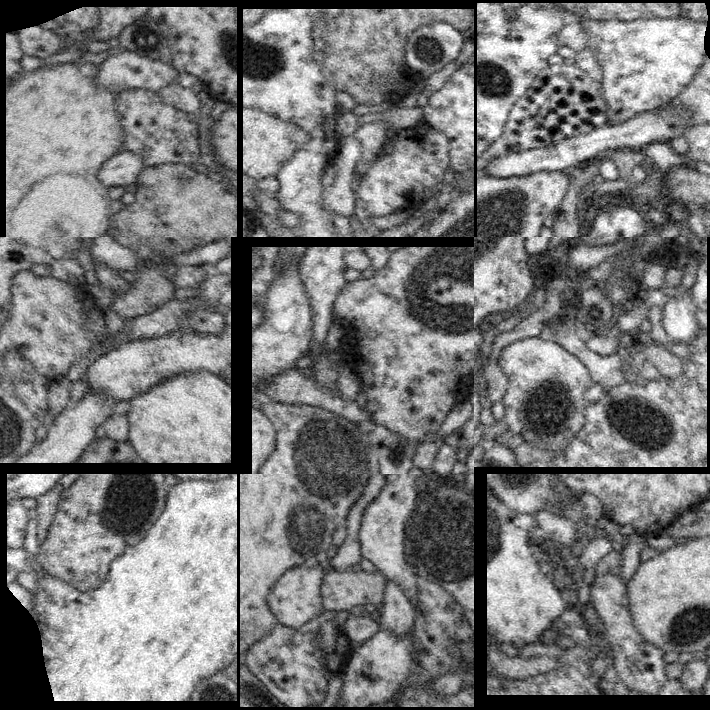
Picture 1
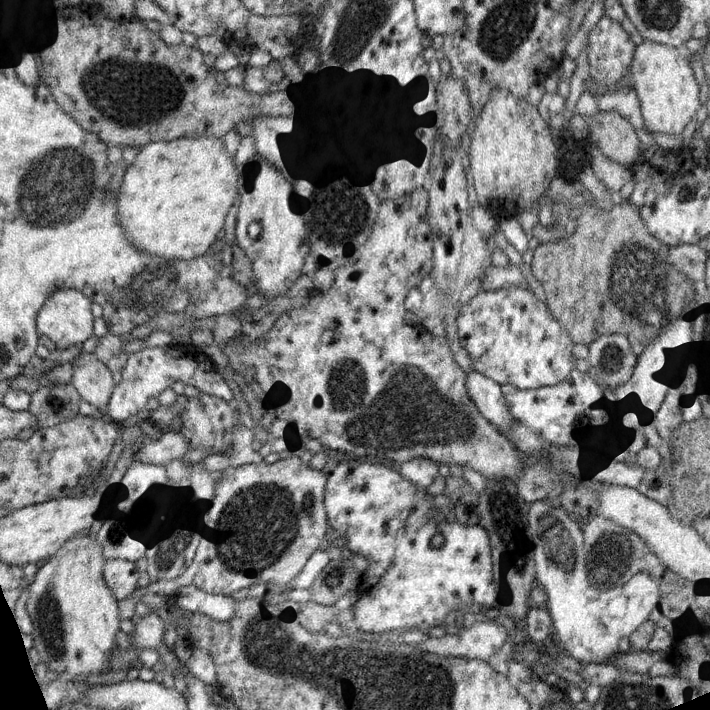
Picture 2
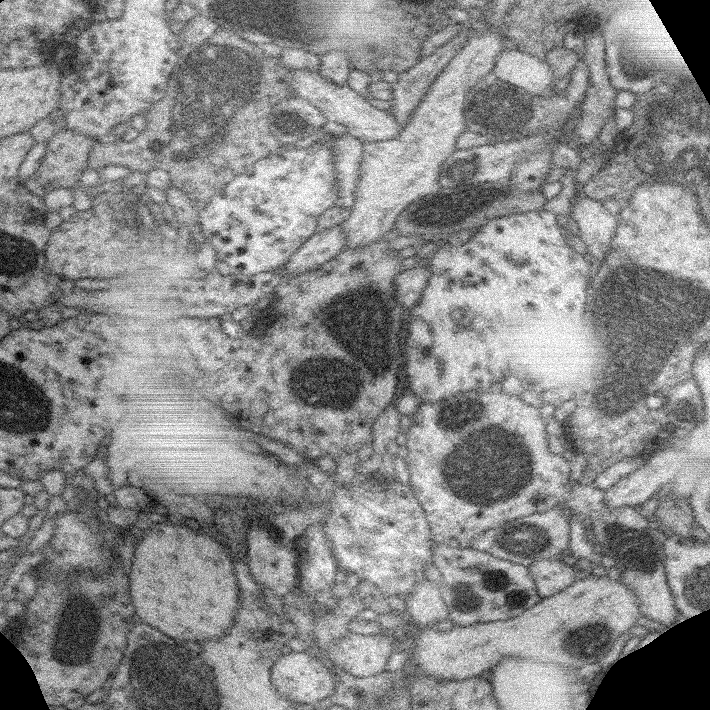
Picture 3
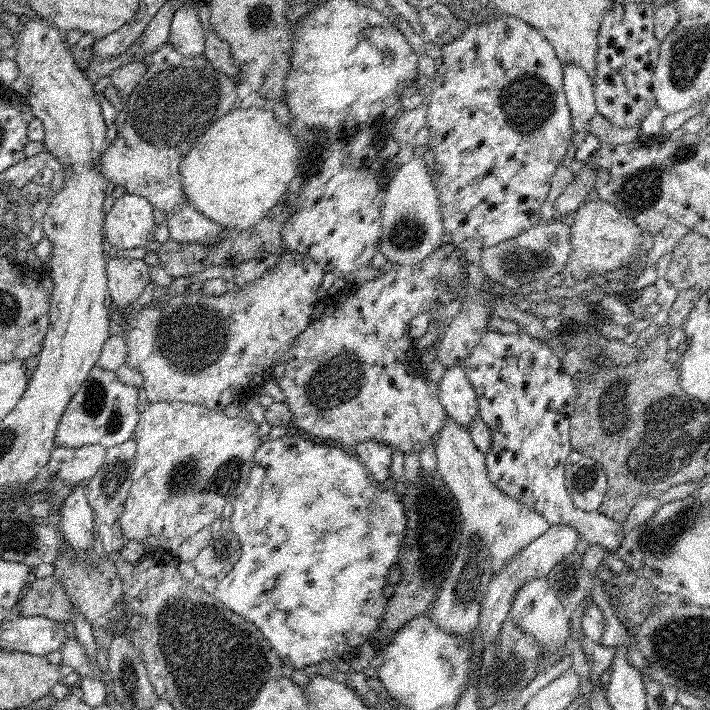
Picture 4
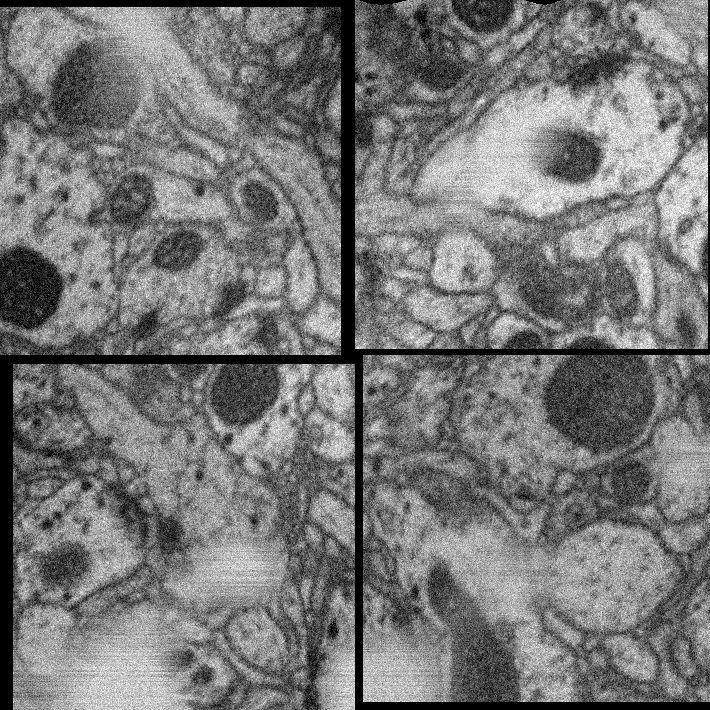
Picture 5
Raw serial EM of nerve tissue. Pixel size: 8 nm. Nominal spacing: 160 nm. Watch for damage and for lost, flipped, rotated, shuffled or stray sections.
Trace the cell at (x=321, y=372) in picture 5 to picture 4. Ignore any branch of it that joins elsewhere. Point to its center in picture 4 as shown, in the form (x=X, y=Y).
(x=506, y=528)

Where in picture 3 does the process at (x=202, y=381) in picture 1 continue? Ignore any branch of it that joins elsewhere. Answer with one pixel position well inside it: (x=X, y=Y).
(x=183, y=584)

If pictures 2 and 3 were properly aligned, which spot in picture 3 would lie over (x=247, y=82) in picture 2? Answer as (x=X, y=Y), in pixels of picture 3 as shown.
(x=58, y=514)

